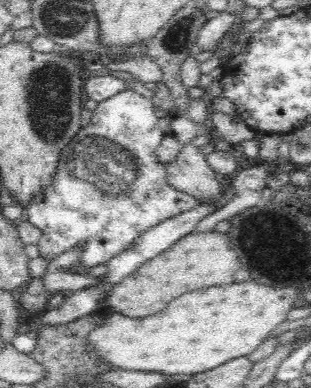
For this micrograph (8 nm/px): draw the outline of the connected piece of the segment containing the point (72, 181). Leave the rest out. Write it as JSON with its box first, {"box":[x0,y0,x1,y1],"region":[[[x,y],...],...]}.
{"box":[23,89,204,271],"region":[[[133,89],[122,91],[98,103],[88,126],[82,128],[63,150],[52,186],[36,193],[31,205],[24,209],[23,219],[42,232],[37,246],[39,255],[47,259],[48,263],[80,243],[81,257],[75,263],[76,266],[85,271],[95,265],[106,264],[114,255],[126,251],[140,234],[204,203],[174,189],[167,182],[167,166],[155,155],[165,135],[159,128],[159,118],[154,108],[151,99],[142,97]]]}

